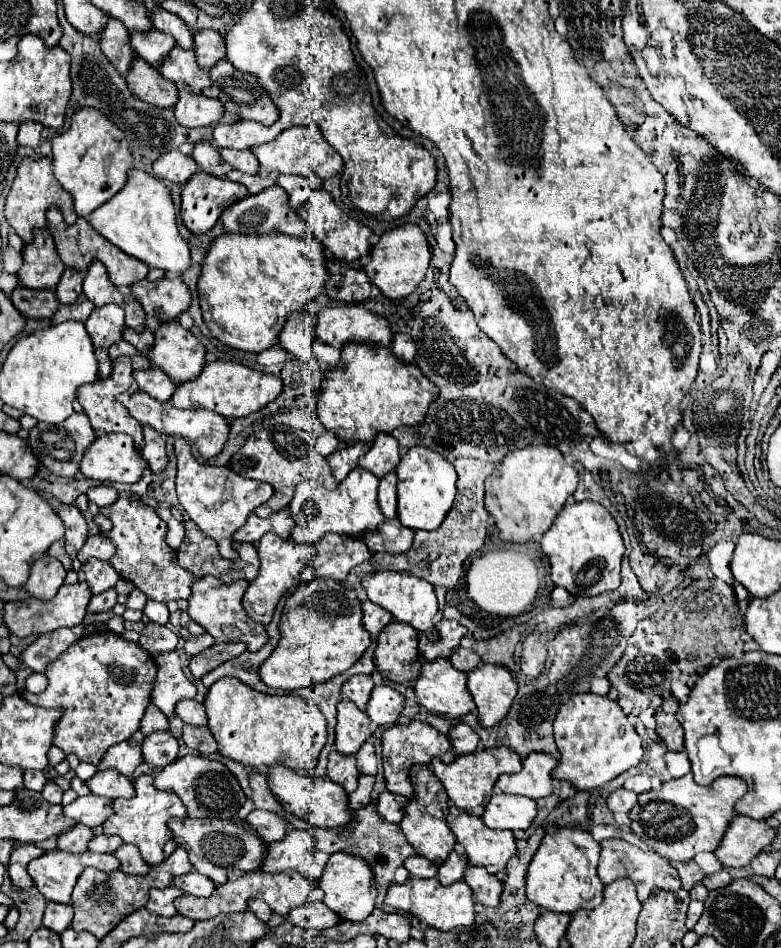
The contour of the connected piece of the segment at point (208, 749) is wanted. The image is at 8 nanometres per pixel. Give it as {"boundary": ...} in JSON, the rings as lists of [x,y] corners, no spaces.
{"boundary":[[[185,725],[183,727],[183,741],[189,749],[193,749],[199,755],[211,755],[211,753],[217,751],[217,741],[211,735],[209,727]]]}

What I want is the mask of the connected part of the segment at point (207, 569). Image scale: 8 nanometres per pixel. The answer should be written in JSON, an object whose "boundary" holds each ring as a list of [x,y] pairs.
{"boundary":[[[185,521],[185,539],[177,551],[177,557],[179,557],[179,565],[187,571],[191,571],[193,575],[197,577],[205,577],[205,575],[213,575],[217,579],[221,579],[223,583],[233,583],[233,581],[239,581],[239,579],[245,579],[245,581],[253,581],[259,573],[259,555],[257,555],[257,549],[255,545],[251,543],[237,543],[237,553],[239,553],[239,559],[237,561],[229,561],[229,559],[223,559],[219,555],[219,549],[217,549],[217,543],[207,537],[193,521]]]}

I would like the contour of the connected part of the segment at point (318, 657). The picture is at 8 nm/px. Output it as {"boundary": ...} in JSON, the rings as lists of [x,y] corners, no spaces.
{"boundary":[[[331,579],[301,583],[285,601],[279,625],[281,641],[265,665],[259,667],[263,683],[273,689],[295,691],[323,683],[349,669],[371,645],[371,635],[365,631],[361,617],[363,613],[357,593],[343,587],[343,583]]]}

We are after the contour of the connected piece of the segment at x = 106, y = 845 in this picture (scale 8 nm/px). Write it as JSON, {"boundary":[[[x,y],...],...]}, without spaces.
{"boundary":[[[95,835],[89,843],[89,851],[93,853],[115,853],[117,847],[123,841],[119,837],[109,837],[109,835]]]}

